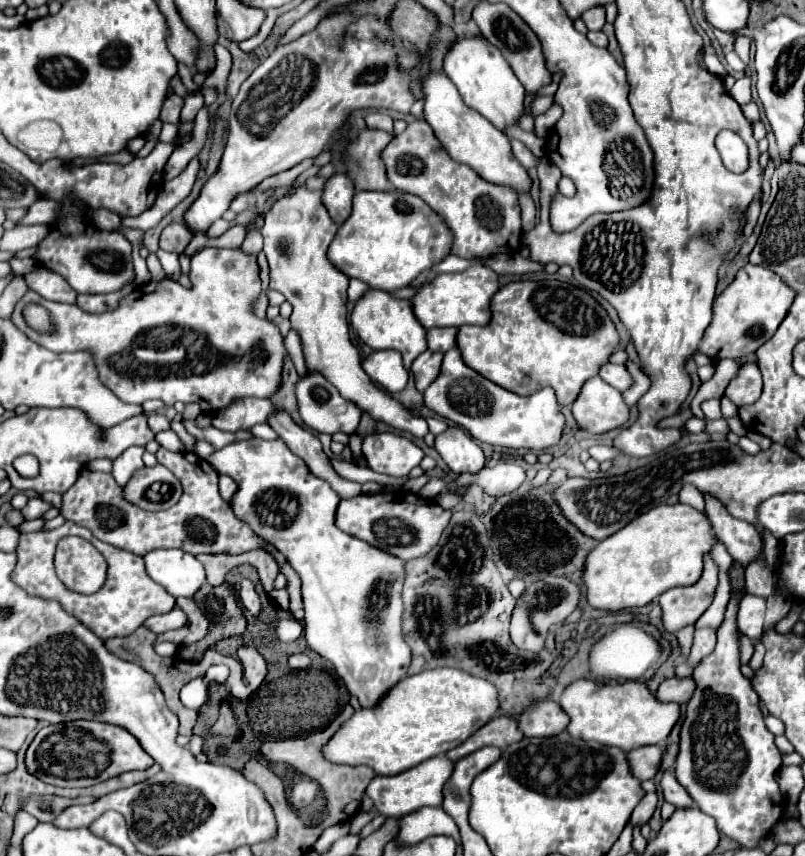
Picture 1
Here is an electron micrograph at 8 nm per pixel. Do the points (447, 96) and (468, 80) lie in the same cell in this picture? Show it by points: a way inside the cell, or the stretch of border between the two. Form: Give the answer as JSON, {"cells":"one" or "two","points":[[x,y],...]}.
{"cells":"two","points":[[444,73],[457,87],[457,91],[465,105],[480,113],[480,116],[490,121],[495,126],[495,129],[506,135]]}

